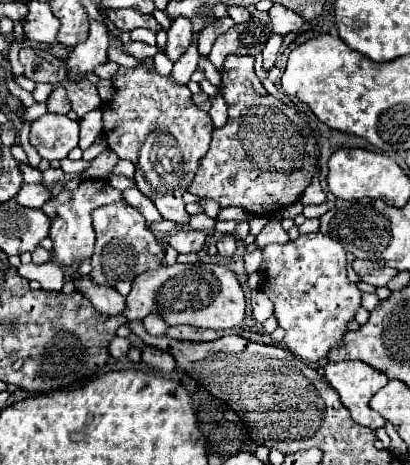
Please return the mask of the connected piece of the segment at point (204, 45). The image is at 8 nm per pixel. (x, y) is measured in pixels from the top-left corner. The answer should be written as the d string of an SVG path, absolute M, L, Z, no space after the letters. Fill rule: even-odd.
M230 16L220 18L220 20L212 22L210 26L206 26L206 28L200 32L200 36L198 36L198 52L200 52L202 56L208 56L214 40L216 40L220 34L224 34L226 30L230 30L232 26L234 26L234 20L232 20Z

